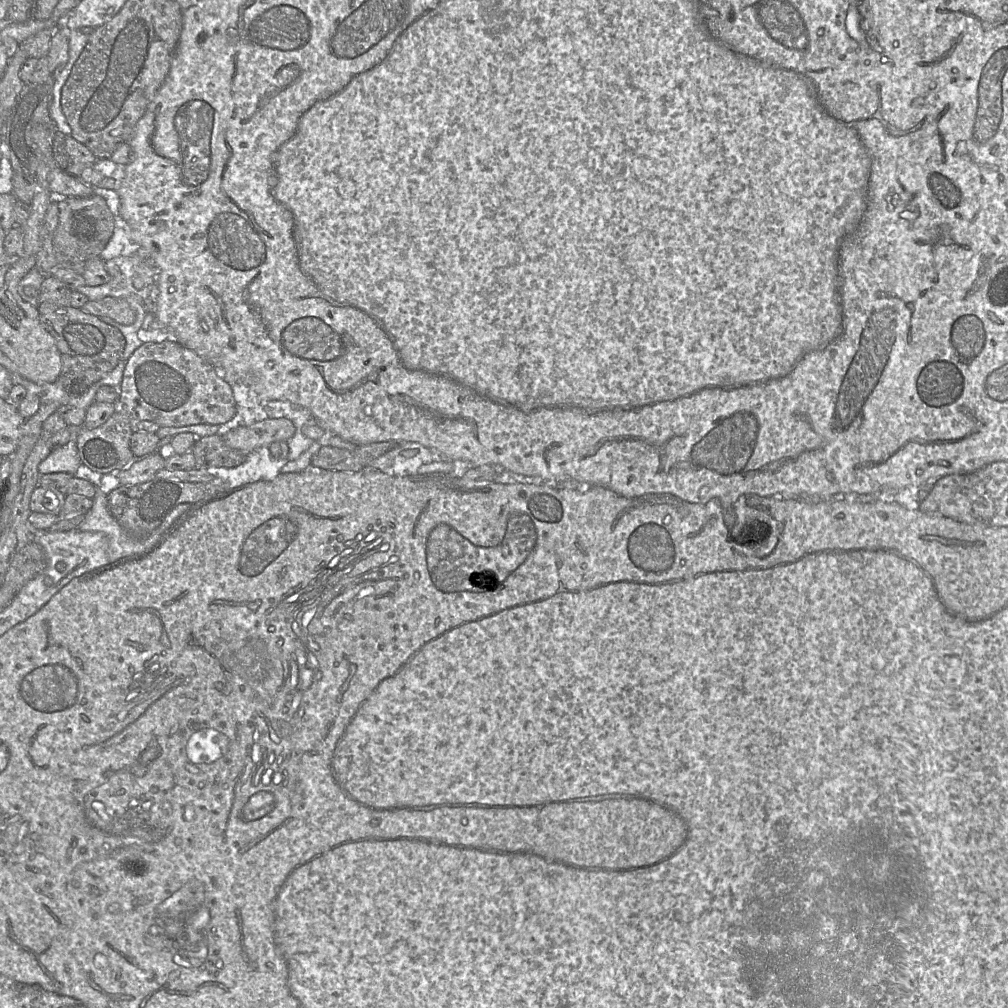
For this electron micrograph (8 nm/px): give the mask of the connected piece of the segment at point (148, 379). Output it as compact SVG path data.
M169 340L138 347L129 357L117 388L117 407L133 422L151 421L160 427L220 425L236 414L231 386L195 352Z

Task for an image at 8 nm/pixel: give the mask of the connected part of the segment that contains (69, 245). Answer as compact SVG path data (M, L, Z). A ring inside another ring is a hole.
M98 194L89 197L58 199L59 221L53 234L53 250L59 267L83 276L89 260L99 257L114 230L114 216L104 198Z

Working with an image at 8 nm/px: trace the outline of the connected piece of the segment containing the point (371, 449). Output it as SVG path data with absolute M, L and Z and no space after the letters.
M395 441L357 445L352 450L322 446L312 458L311 466L325 470L359 472L376 458L398 445Z

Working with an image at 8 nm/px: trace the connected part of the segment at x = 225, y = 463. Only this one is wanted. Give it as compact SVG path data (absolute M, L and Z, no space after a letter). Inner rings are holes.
M218 434L200 438L191 451L197 468L232 468L242 464L247 457L244 453L229 447Z

